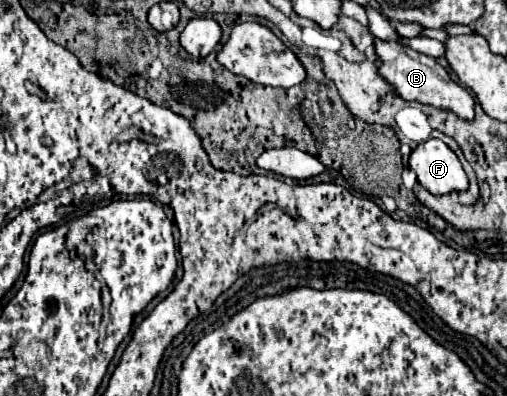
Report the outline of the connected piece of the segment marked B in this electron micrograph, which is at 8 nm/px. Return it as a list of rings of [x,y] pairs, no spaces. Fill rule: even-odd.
[[[374,39],[376,53],[382,61],[380,73],[386,77],[386,81],[396,89],[396,93],[406,99],[406,101],[420,101],[428,103],[434,107],[444,107],[454,111],[462,119],[472,119],[474,117],[474,99],[472,95],[460,87],[454,85],[442,65],[436,63],[434,57],[422,55],[418,51],[412,51],[410,47],[404,47],[400,41],[378,41]]]

